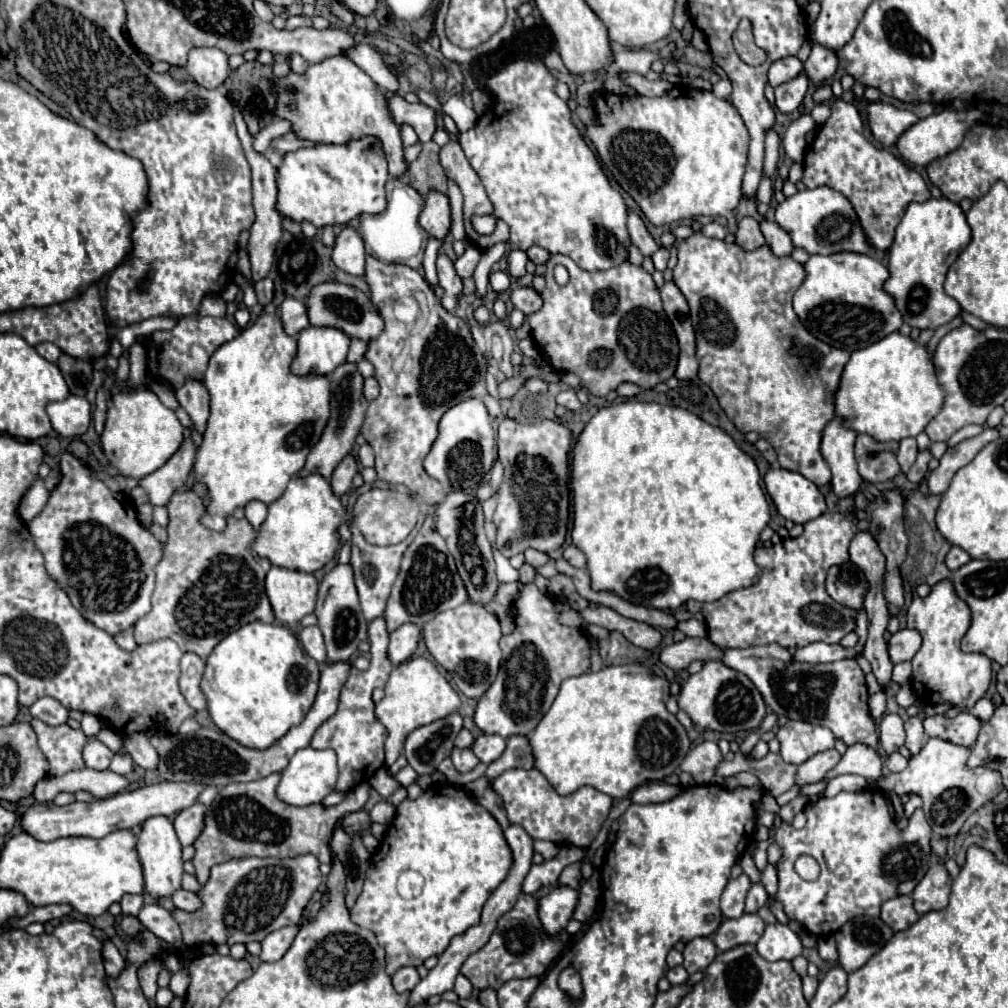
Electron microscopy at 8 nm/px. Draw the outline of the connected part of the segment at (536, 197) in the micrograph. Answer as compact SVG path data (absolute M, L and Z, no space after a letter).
M516 60L512 64L508 64L506 68L502 68L498 74L494 74L490 80L488 80L488 92L492 94L494 102L492 106L478 118L478 122L462 132L458 136L458 142L468 158L468 162L472 164L472 168L478 172L492 204L494 204L494 212L498 218L502 218L508 226L510 226L510 248L514 250L528 250L530 246L540 246L544 250L548 250L550 254L566 254L570 256L582 270L588 270L588 272L596 272L596 270L610 270L612 266L620 266L620 262L626 262L628 260L628 248L630 248L630 236L628 236L628 226L626 226L626 220L628 220L628 210L626 210L626 204L620 196L620 192L616 188L612 188L610 180L606 178L602 166L598 164L598 158L596 154L588 148L588 144L584 142L582 134L578 132L578 128L572 124L572 112L568 108L568 104L564 100L560 100L556 94L554 94L554 84L556 80L550 76L548 68L542 64L542 62L532 62L532 60Z

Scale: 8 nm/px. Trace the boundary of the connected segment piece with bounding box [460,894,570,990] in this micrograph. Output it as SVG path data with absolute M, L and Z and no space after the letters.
M522 894L516 906L508 914L500 916L498 926L492 932L490 940L462 964L460 972L472 982L474 988L480 988L480 990L496 988L498 990L506 980L546 974L550 964L558 958L562 946L570 942L570 936L568 932L560 932L558 936L550 938L542 928L534 924L532 916L538 916L538 902L530 894Z

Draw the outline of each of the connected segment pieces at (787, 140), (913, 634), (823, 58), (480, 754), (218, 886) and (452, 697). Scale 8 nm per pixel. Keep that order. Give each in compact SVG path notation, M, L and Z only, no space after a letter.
M810 114L800 116L798 120L794 120L794 122L788 126L782 144L784 144L786 154L792 158L793 162L803 162L808 148L806 134L808 134L814 126L816 126L816 122L812 120Z
M898 630L896 634L892 634L892 638L888 640L888 654L890 660L894 664L898 662L906 662L912 660L912 656L916 654L916 650L920 648L920 634L916 630Z
M814 44L812 46L812 54L804 62L804 72L808 74L810 84L820 86L822 82L826 82L826 80L830 80L834 76L836 66L838 66L836 54L830 52L830 50L826 50L820 44Z
M482 734L476 738L476 742L472 744L472 752L476 754L476 758L484 764L494 762L496 758L500 758L500 754L506 750L506 740L502 736L488 736Z
M304 854L298 858L246 858L246 860L230 860L224 864L218 864L212 868L212 874L208 878L208 882L200 888L198 898L202 902L202 906L194 912L186 912L186 910L172 910L172 918L178 922L180 930L182 930L182 942L186 948L196 948L202 944L212 944L212 946L220 946L220 944L248 944L250 940L262 942L270 932L282 928L282 926L296 926L302 920L302 912L304 906L308 904L308 900L312 898L312 894L318 890L320 882L322 882L322 874L318 870L320 862L316 860L316 856L312 854Z
M410 658L396 666L384 686L384 698L376 704L376 718L386 726L388 736L384 742L386 748L386 766L394 764L394 760L402 754L406 736L420 728L426 726L434 720L440 720L454 710L458 710L460 698L450 686L450 682L438 672L438 668L426 660L426 658Z

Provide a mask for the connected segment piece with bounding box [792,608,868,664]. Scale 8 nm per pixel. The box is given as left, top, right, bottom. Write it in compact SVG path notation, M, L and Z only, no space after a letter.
M860 608L858 618L862 618L862 632L858 632L860 640L856 648L842 648L840 644L826 644L826 642L812 642L808 646L796 648L792 652L792 658L796 658L796 662L808 662L808 664L824 664L824 662L836 662L842 658L856 658L862 654L864 642L866 642L866 634L868 634L868 618L864 608Z

